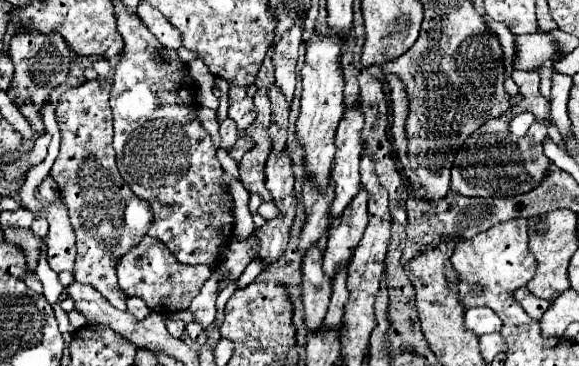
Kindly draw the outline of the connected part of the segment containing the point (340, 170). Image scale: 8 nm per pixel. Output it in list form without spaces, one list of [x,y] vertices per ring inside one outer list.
[[[354,103],[336,133],[336,155],[334,155],[334,165],[332,165],[332,173],[330,173],[330,181],[336,183],[336,197],[332,201],[332,209],[330,209],[330,217],[338,217],[342,213],[342,209],[354,199],[354,195],[360,191],[360,155],[362,155],[362,127],[364,127],[364,113],[360,111],[360,103]]]

